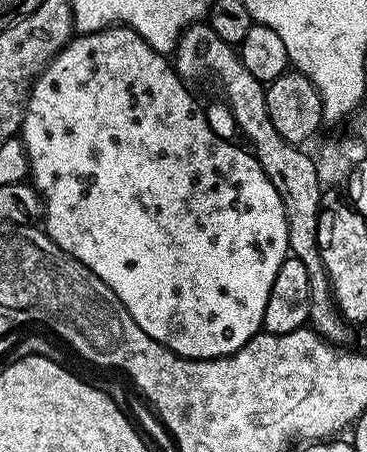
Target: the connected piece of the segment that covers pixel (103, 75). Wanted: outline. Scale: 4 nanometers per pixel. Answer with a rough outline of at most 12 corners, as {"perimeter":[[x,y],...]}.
{"perimeter":[[130,26],[19,137],[43,229],[184,358],[262,333],[279,192]]}

